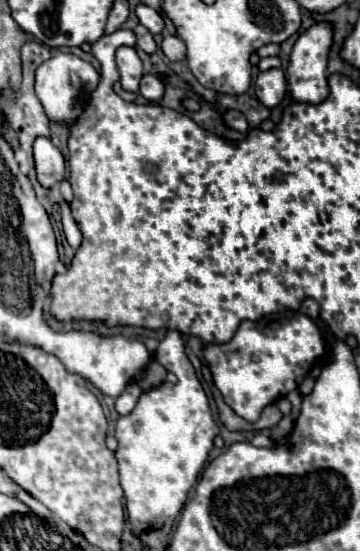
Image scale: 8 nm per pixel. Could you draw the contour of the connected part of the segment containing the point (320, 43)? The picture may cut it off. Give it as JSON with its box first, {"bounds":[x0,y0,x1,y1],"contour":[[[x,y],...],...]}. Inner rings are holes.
{"bounds":[286,21,332,103],"contour":[[[320,21],[306,29],[298,41],[294,43],[290,63],[286,69],[286,79],[288,79],[288,91],[294,97],[294,101],[302,103],[322,103],[326,95],[330,93],[328,81],[326,81],[326,67],[328,67],[328,55],[332,47],[332,23],[330,21]]]}

